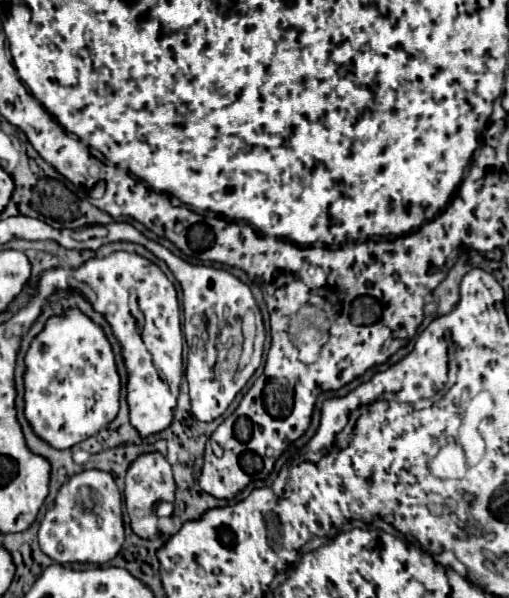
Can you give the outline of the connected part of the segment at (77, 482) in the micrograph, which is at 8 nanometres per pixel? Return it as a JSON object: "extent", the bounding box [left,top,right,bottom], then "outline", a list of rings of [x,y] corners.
{"extent":[38,469,124,563],"outline":[[[96,469],[72,475],[60,487],[54,507],[46,511],[40,523],[38,541],[40,549],[58,563],[106,563],[116,557],[124,543],[124,523],[122,495],[114,477]]]}

